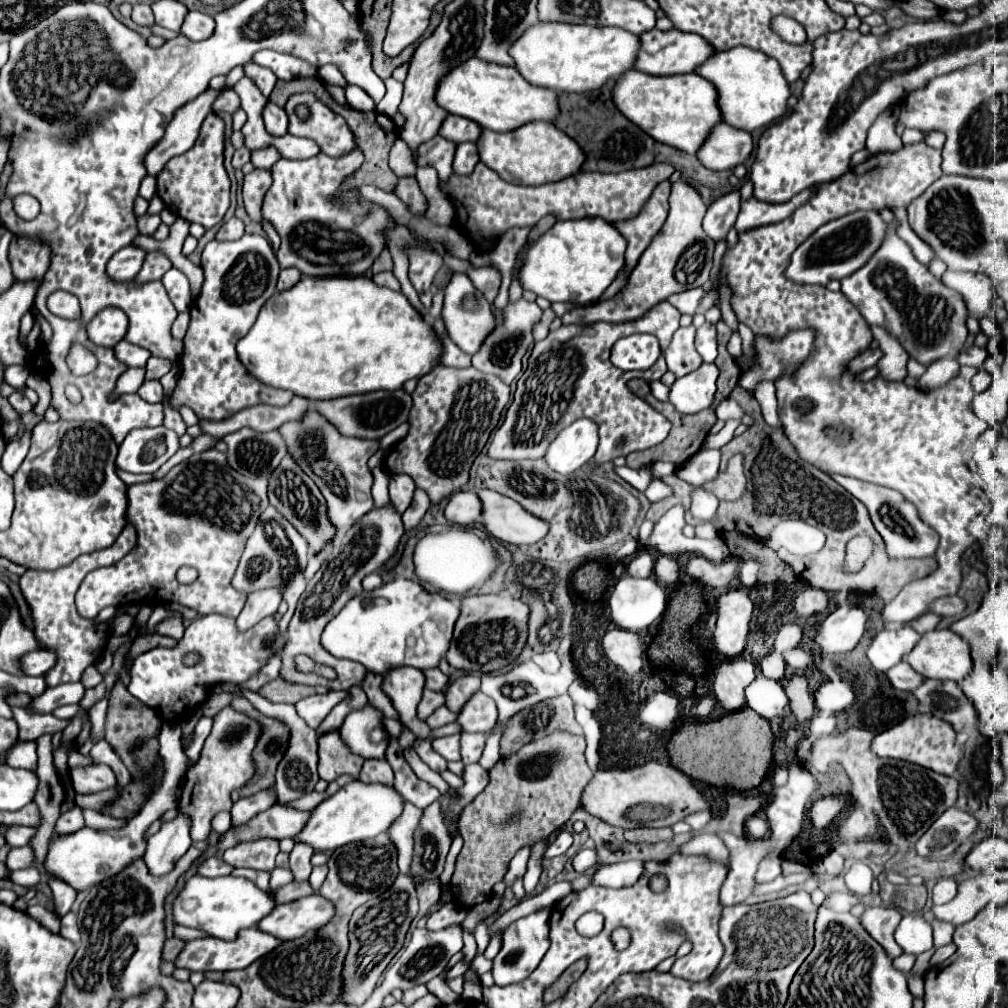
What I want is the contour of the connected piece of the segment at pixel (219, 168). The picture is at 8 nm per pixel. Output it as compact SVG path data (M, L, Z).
M210 113L200 129L196 145L190 151L170 159L158 173L156 181L158 197L174 215L190 223L200 223L206 229L218 225L230 207L230 179L224 169L224 119Z

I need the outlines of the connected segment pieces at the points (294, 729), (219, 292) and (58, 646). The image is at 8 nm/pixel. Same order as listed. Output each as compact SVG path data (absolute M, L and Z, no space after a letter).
M244 691L244 697L264 715L274 717L274 719L282 719L282 723L286 723L290 727L290 747L282 759L282 763L278 765L276 771L276 791L278 791L278 801L284 805L288 801L294 801L306 793L314 791L314 785L318 783L318 773L316 773L316 765L318 765L318 737L316 731L310 729L304 719L298 717L294 705L286 705L286 703L270 703L268 699L262 699L260 693L254 691Z
M244 235L242 239L230 243L210 241L202 251L202 271L204 271L204 285L200 295L190 305L190 327L184 337L184 355L180 359L182 373L176 383L176 389L172 391L170 403L174 405L174 409L178 409L180 405L190 407L198 415L198 419L214 419L214 421L228 419L236 411L260 403L276 407L288 405L294 395L290 395L290 391L274 391L272 387L262 387L262 383L250 379L242 363L238 363L234 351L238 339L242 339L242 335L246 335L246 331L250 331L250 327L254 325L254 319L262 303L268 299L268 295L276 291L278 259L272 251L272 245L262 235Z
M128 523L112 547L80 555L70 565L66 565L58 571L26 571L20 577L20 591L30 607L36 641L40 643L42 649L56 653L56 665L50 671L46 671L46 675L44 675L46 687L80 681L84 669L100 661L100 657L106 649L106 643L110 639L110 627L104 621L98 623L96 619L90 621L90 619L80 617L76 611L76 605L74 605L74 595L78 591L78 583L82 583L86 573L90 573L92 569L110 566L118 562L118 559L122 559L134 545L136 545L136 529L132 523Z

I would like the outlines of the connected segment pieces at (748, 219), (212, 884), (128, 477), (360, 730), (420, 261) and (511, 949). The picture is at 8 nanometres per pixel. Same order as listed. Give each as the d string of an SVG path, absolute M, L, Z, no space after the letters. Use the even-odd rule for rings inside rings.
M812 186L794 196L790 201L780 203L780 205L762 203L762 201L756 201L754 197L742 201L740 213L738 213L738 219L736 219L736 229L738 229L738 233L740 233L740 231L746 231L746 229L752 229L752 227L770 225L770 223L778 223L778 221L786 219L788 215L793 213L796 207L808 201L815 190L816 187Z
M194 875L186 881L184 889L172 901L172 921L176 925L204 931L210 937L232 941L236 939L240 929L256 927L258 919L262 919L272 909L274 909L274 899L270 899L270 893L260 891L248 879L232 877L232 875L208 879L208 877Z
M117 469L117 474L127 486L152 480L152 475L150 474L133 474L120 469Z
M370 705L346 717L340 737L344 745L362 759L382 759L388 747L388 733L382 731L382 713Z
M414 249L408 255L410 261L410 269L408 269L408 277L414 285L414 289L420 295L420 301L424 305L432 305L432 281L434 275L438 273L438 269L444 265L444 259L438 251L432 249Z
M540 909L532 915L526 915L514 923L510 923L510 927L506 927L504 935L502 935L502 947L500 953L494 959L494 981L498 985L510 985L510 983L518 983L524 981L526 977L530 977L530 973L540 965L542 957L546 955L550 941L548 941L548 919L550 919L550 909Z

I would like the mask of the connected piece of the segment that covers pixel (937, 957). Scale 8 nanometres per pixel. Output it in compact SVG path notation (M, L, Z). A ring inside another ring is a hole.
M953 942L936 949L930 959L931 966L933 967L935 965L941 964L943 961L951 957L956 952L956 949L957 948Z

